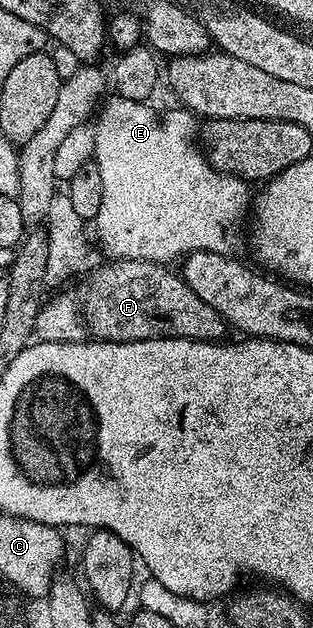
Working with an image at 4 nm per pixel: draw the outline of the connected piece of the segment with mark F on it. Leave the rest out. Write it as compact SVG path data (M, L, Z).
M116 258L103 261L97 270L89 275L86 295L81 295L80 309L85 325L95 339L104 342L135 342L136 340L156 340L157 338L193 338L196 342L218 340L228 330L228 324L217 312L177 273L169 270L169 265L149 258Z

